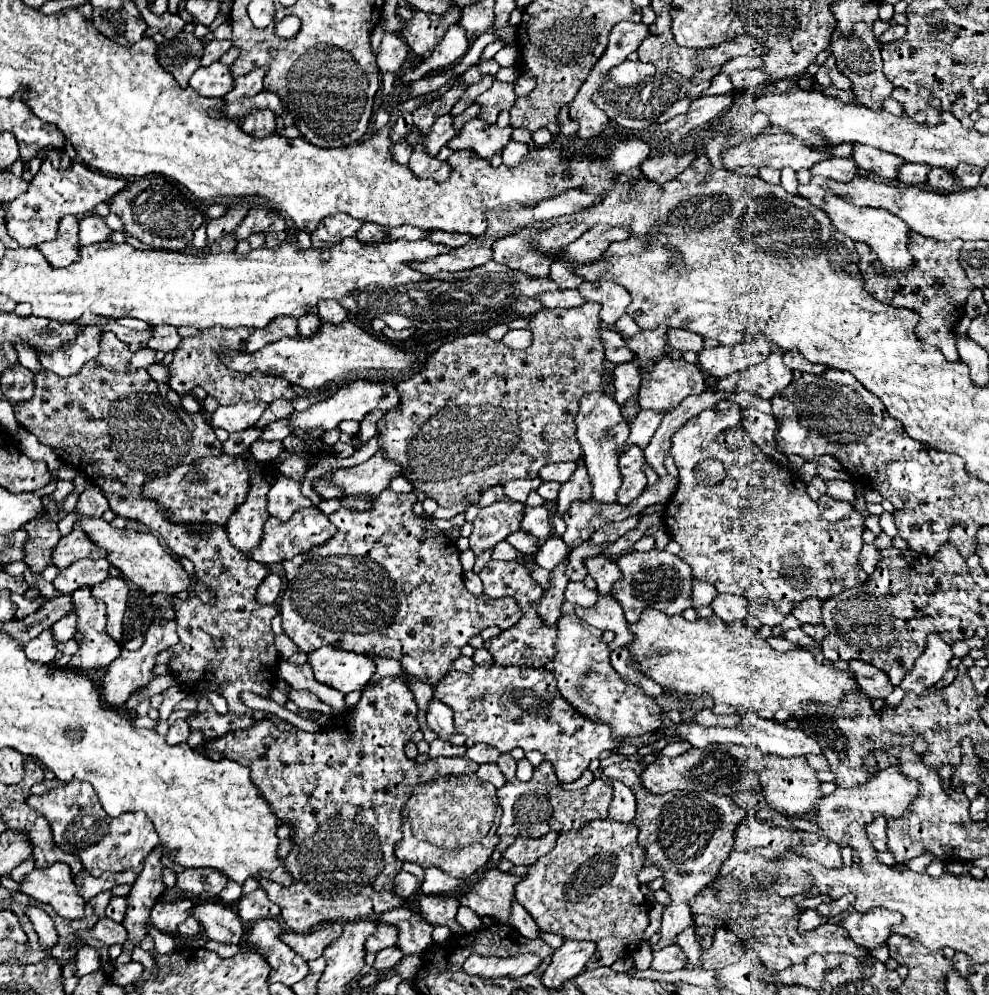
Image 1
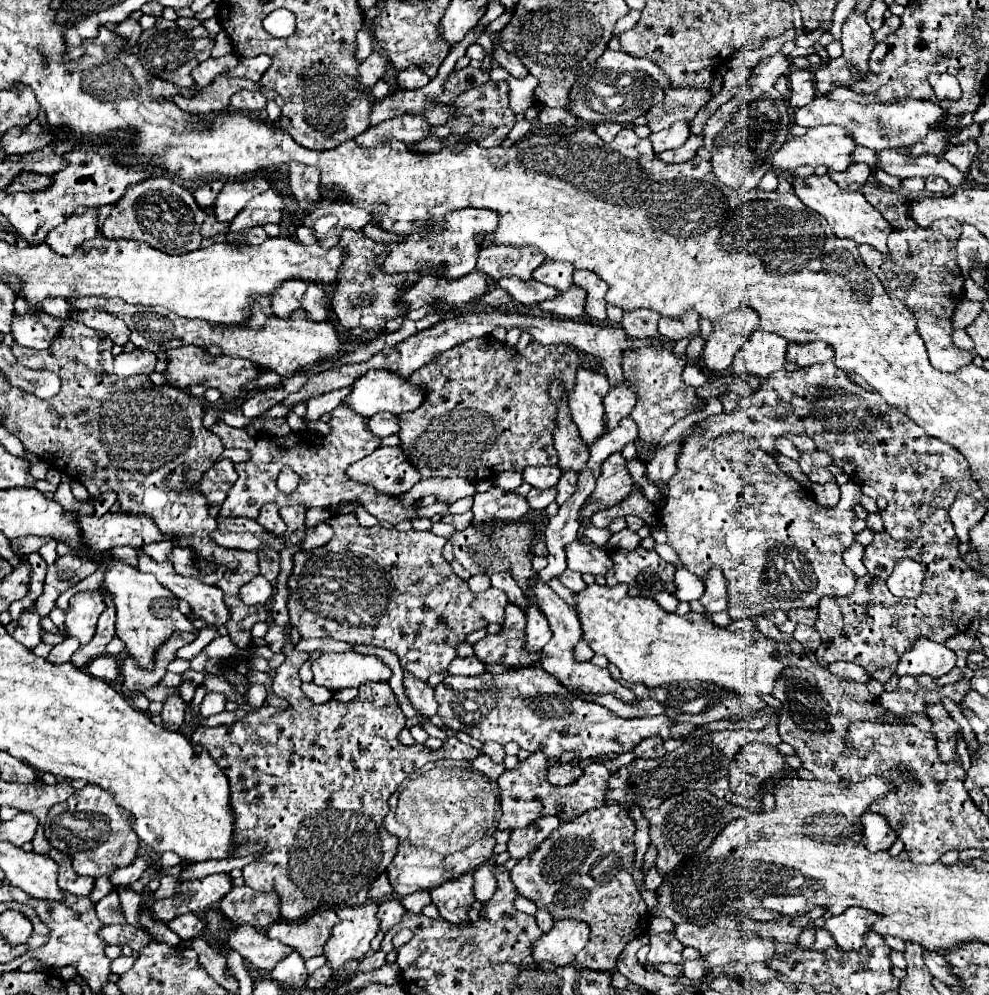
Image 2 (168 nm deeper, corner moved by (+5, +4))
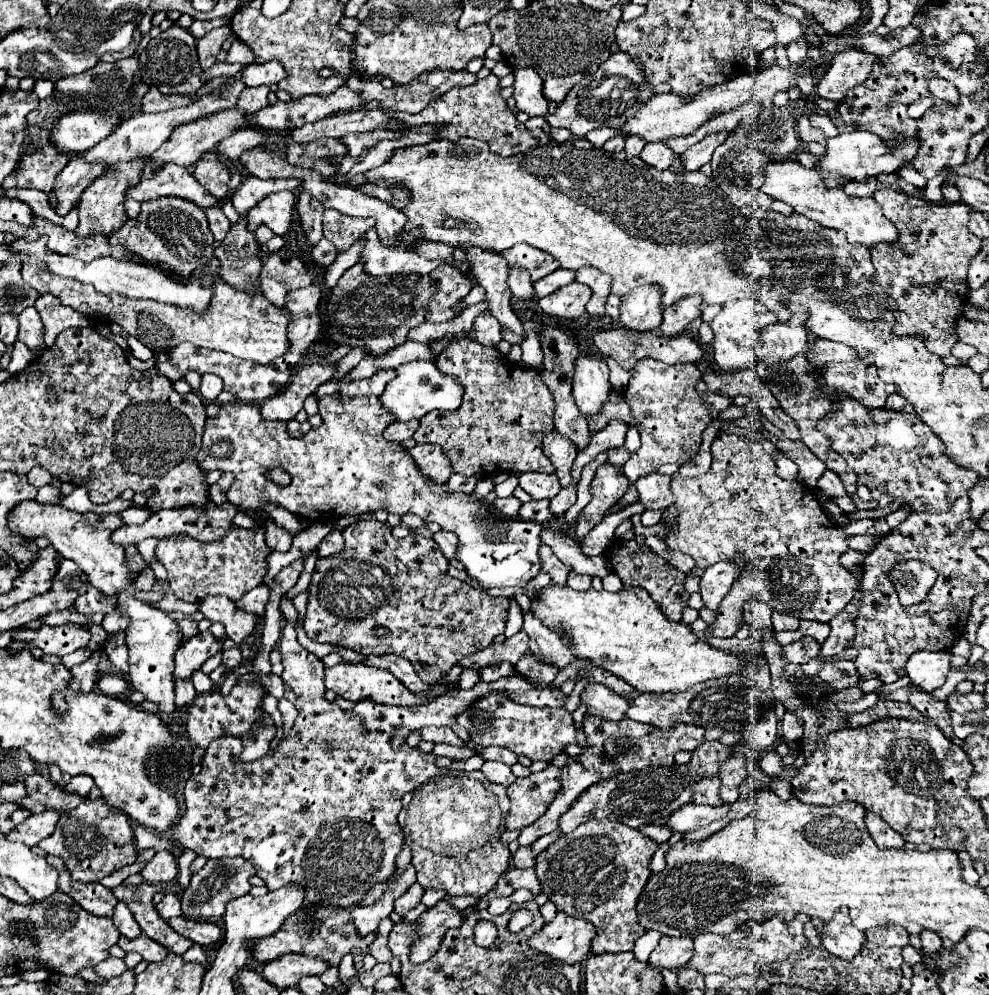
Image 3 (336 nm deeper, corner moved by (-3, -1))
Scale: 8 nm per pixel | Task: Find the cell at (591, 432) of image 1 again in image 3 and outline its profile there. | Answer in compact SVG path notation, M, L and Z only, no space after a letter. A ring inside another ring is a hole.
M581 356L575 362L573 396L587 422L597 416L611 396L609 366L603 360Z

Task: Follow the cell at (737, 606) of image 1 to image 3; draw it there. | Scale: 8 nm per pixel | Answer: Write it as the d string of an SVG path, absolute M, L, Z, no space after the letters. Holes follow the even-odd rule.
M725 560L725 562L717 562L711 568L705 570L705 574L701 576L701 596L707 608L711 608L713 612L717 612L721 600L729 594L735 578L739 576L739 562L741 560Z

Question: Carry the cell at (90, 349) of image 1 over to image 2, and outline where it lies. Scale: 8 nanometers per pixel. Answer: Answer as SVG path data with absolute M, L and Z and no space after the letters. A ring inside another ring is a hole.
M45 313L41 315L15 315L11 323L11 333L15 341L29 349L47 349L61 327L61 319L53 319Z

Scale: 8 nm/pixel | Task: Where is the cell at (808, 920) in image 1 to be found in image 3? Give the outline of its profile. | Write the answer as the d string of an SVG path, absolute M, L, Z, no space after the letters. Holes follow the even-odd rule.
M771 918L767 922L745 922L739 926L733 934L721 936L713 933L701 934L693 938L695 942L695 956L687 966L699 970L701 974L719 972L729 978L735 978L739 974L760 974L761 966L781 962L793 952L801 952L809 948L807 936L793 936L787 932L787 922L781 918Z

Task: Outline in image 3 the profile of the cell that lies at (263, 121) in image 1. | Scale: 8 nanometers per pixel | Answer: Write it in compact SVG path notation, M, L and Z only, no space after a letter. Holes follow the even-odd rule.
M267 86L245 88L245 90L241 92L239 100L237 100L237 110L245 112L245 114L253 114L253 112L257 112L259 108L269 106L267 94L269 94L269 88L267 88Z

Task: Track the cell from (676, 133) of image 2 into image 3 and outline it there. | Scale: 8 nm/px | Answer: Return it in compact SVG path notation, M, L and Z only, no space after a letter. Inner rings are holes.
M663 142L645 144L645 148L641 150L639 156L643 162L647 162L649 166L653 166L657 170L667 170L673 164L673 160L677 158L677 154L671 148L667 148L667 144L663 144Z

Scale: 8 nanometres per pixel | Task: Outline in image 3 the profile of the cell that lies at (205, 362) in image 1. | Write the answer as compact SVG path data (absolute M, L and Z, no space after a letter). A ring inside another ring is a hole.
M241 216L241 222L237 226L231 226L231 230L223 238L223 242L215 248L215 256L221 262L219 276L229 286L237 286L239 290L243 290L247 294L263 294L259 284L257 284L257 276L259 276L259 270L261 270L261 256L259 256L261 244L255 240L255 234L245 228L245 222L247 222L247 216Z

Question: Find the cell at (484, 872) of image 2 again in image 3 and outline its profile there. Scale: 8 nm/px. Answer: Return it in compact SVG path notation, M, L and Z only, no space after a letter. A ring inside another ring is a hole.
M446 895L445 900L447 900L453 907L457 908L459 911L462 911L469 906L473 906L479 900L479 898L470 895L467 896Z

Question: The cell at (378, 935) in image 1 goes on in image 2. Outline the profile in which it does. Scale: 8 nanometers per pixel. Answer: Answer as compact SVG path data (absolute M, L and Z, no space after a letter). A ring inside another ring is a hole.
M399 899L383 901L379 905L379 919L381 919L379 927L381 927L381 931L389 931L391 927L395 927L401 921L403 913L405 913L405 909L403 909L403 905L401 905Z

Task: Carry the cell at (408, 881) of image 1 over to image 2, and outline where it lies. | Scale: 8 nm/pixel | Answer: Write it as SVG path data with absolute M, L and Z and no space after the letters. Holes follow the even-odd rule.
M381 873L381 875L375 879L373 887L369 889L369 897L371 897L373 901L381 901L381 897L391 897L391 895L393 895L393 887L389 887L387 873Z

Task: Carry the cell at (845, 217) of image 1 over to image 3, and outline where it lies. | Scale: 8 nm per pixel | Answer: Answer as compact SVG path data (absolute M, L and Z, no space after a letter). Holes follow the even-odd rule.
M745 148L739 154L739 160L743 160L749 168L749 172L765 172L765 184L763 184L763 192L773 196L775 200L787 202L789 206L795 208L795 212L805 214L807 218L819 222L821 226L827 228L837 228L843 230L847 234L849 244L865 244L865 246L875 246L879 242L885 244L893 244L897 242L897 228L883 216L881 208L877 206L877 202L873 198L855 198L855 196L847 196L843 192L841 186L837 188L825 188L823 186L823 178L815 168L805 168L795 160L781 160L781 162L773 162L767 156L761 156L761 152L757 152L755 148Z

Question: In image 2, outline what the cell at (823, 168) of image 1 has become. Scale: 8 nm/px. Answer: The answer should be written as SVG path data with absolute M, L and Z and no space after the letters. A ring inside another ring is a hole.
M853 163L853 167L849 167L849 171L843 171L843 173L829 171L829 177L841 189L847 189L847 191L859 191L867 183L869 175L871 175L871 167L865 163Z

